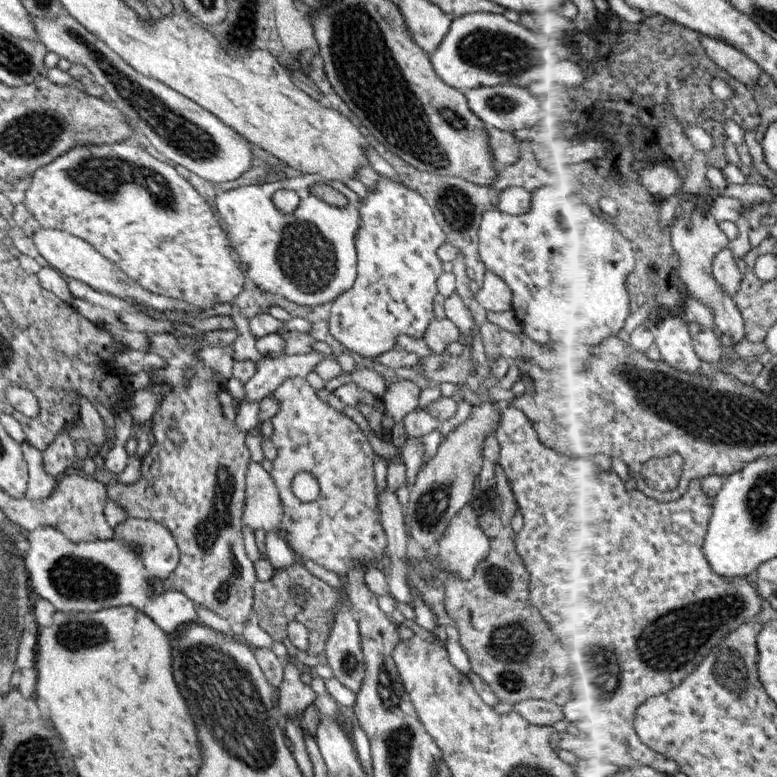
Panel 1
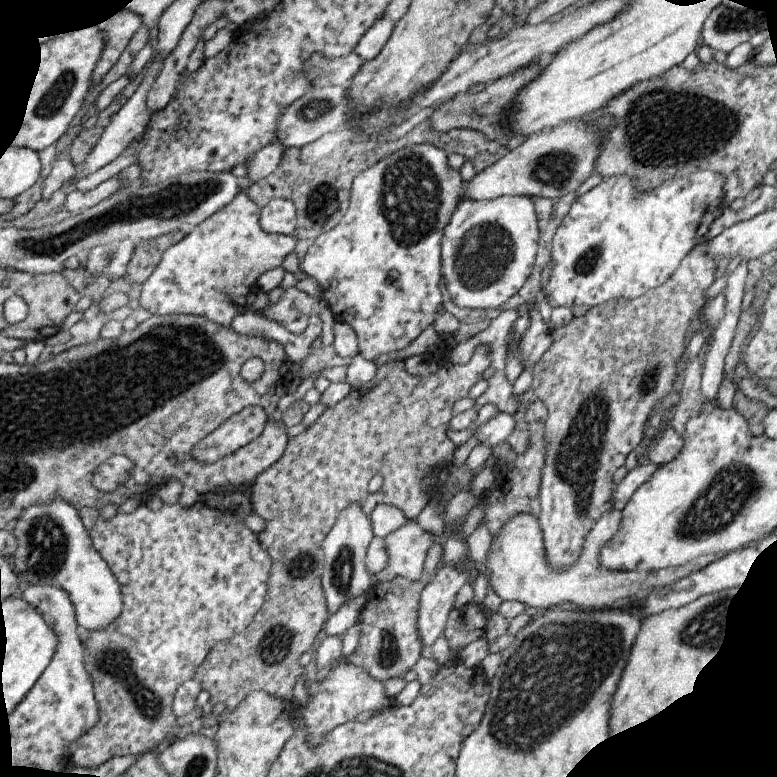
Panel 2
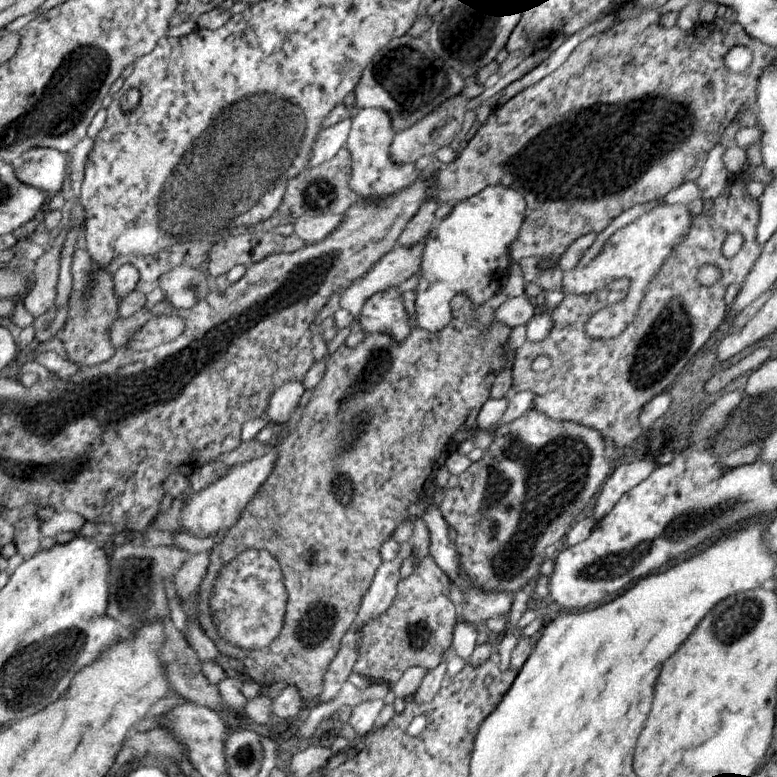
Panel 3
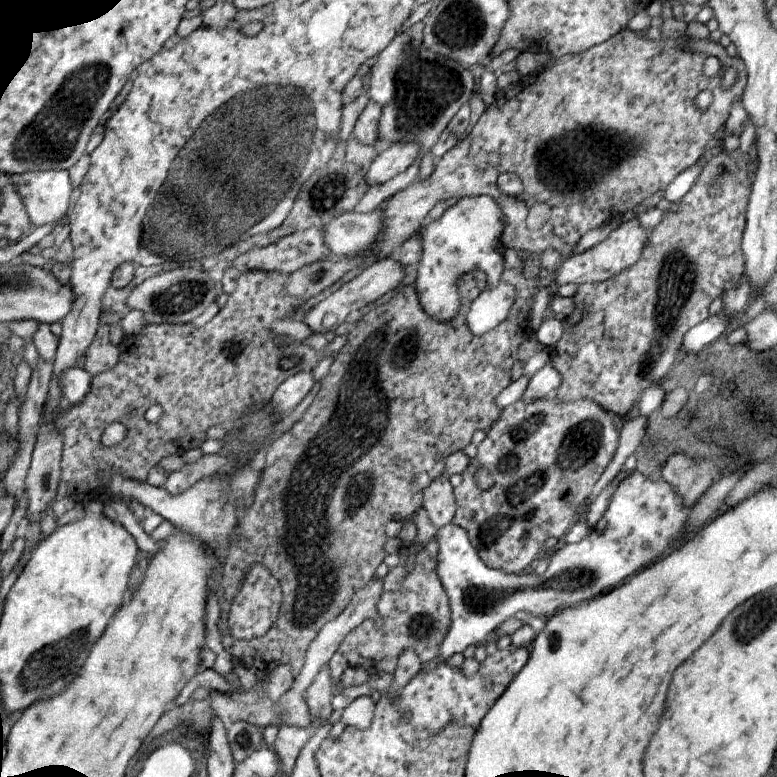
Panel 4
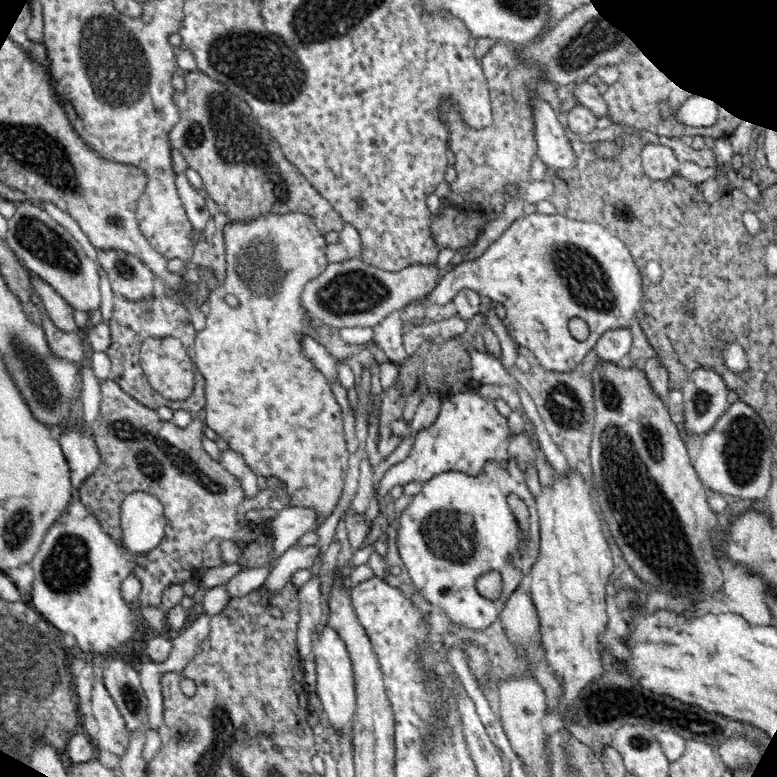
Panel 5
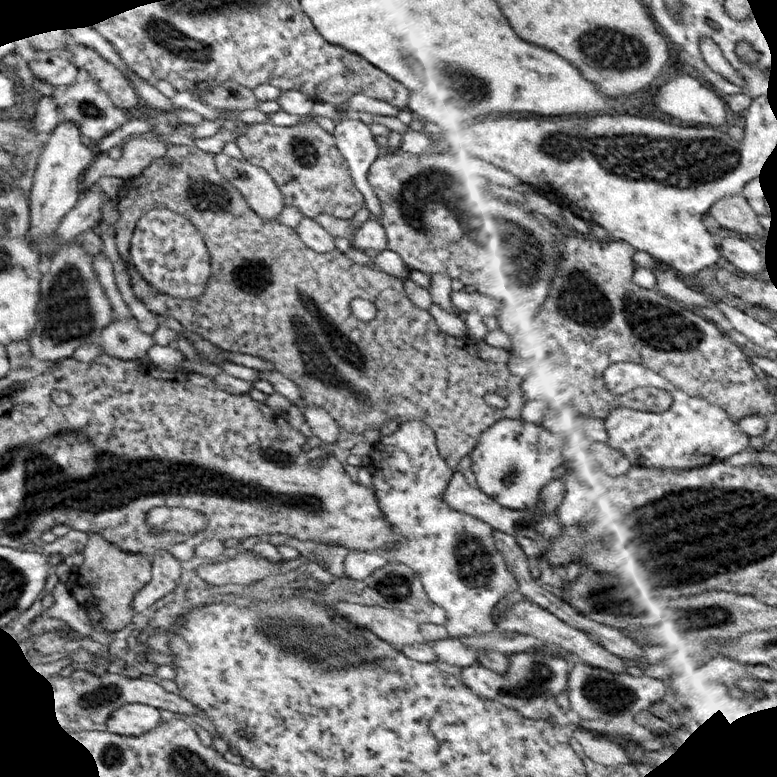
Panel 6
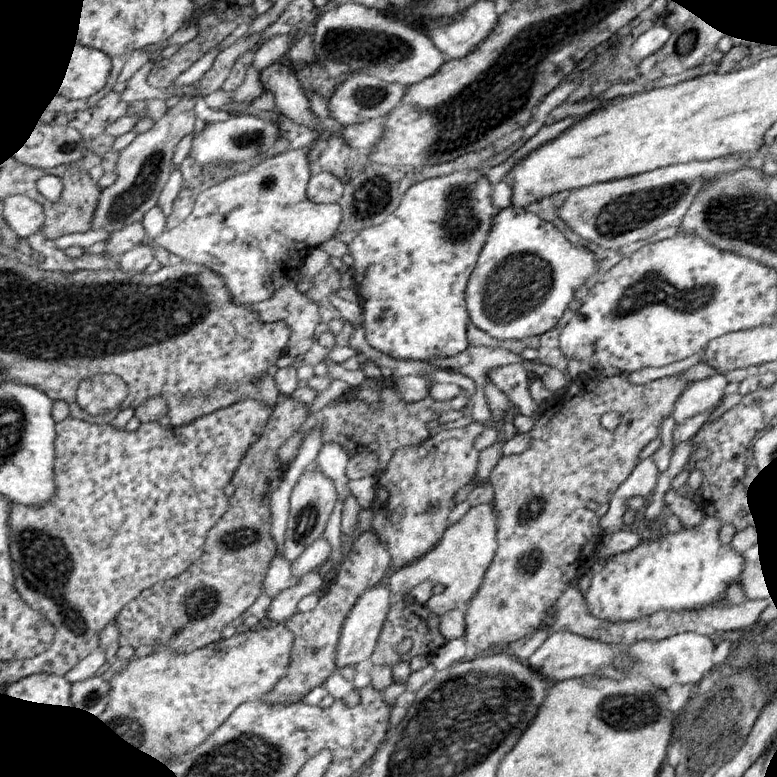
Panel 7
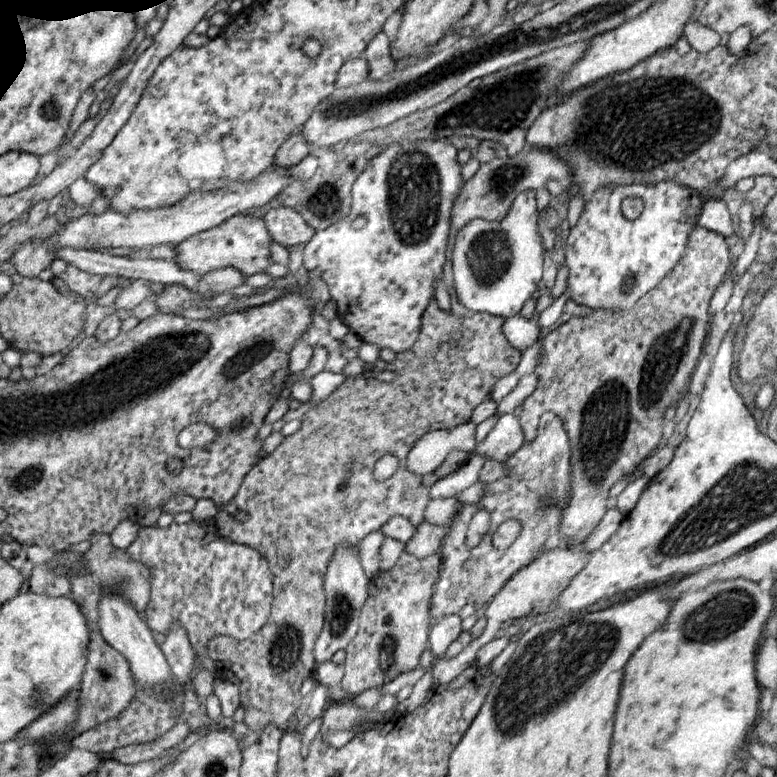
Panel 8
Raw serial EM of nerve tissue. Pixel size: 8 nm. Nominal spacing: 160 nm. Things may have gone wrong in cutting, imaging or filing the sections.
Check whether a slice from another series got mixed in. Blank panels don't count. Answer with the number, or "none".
none

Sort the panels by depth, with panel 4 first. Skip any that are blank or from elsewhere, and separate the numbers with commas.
4, 3, 6, 8, 2, 7, 1, 5

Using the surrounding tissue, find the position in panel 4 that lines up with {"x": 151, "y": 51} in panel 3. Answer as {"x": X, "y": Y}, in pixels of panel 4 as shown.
{"x": 150, "y": 59}

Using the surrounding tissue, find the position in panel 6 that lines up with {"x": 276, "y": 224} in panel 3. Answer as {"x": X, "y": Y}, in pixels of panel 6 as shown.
{"x": 342, "y": 574}

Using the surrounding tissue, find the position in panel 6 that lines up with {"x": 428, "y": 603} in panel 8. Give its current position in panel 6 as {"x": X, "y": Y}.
{"x": 347, "y": 177}

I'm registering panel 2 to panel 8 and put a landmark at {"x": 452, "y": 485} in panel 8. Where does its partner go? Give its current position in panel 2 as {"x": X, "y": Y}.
{"x": 448, "y": 480}

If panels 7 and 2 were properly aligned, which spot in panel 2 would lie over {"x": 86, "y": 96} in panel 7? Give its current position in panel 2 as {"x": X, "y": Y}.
{"x": 18, "y": 189}

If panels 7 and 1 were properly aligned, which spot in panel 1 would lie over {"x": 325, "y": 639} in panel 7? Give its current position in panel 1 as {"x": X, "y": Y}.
{"x": 371, "y": 647}

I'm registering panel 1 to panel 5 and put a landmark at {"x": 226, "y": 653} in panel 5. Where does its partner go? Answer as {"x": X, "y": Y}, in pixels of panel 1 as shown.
{"x": 87, "y": 394}

